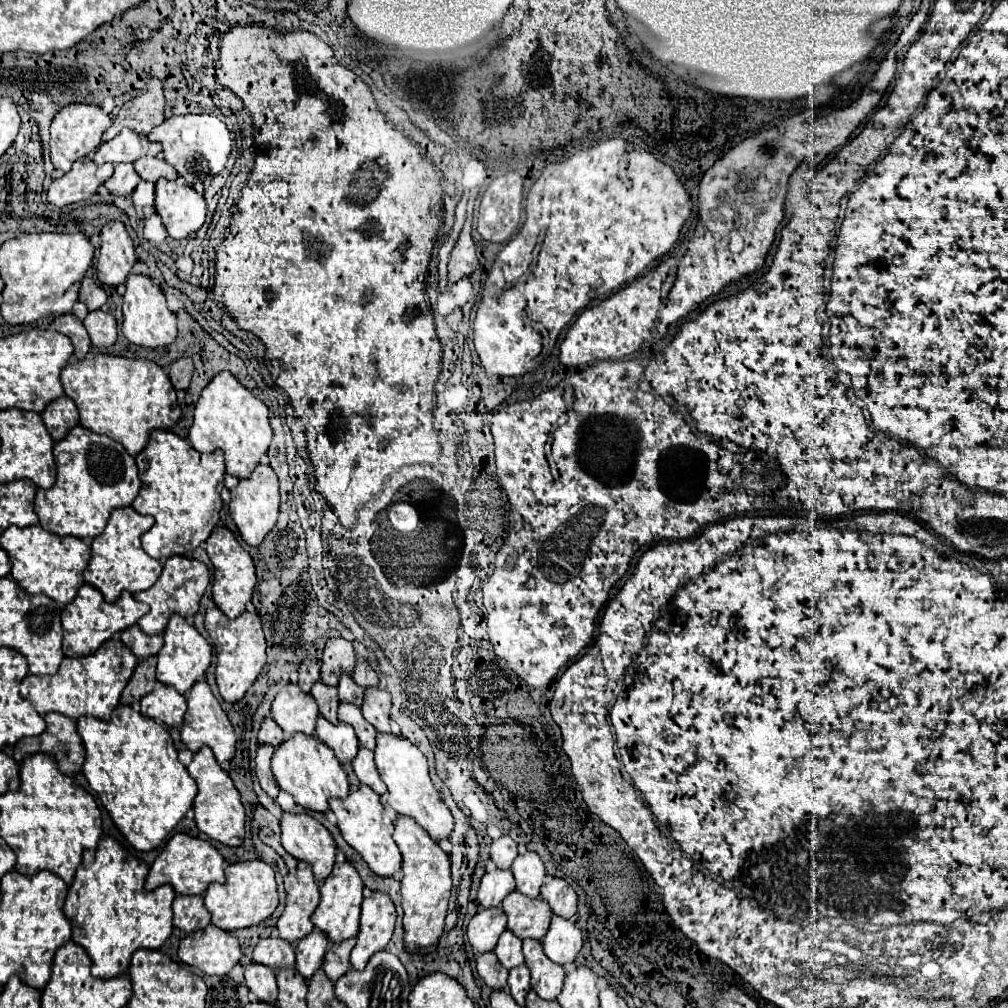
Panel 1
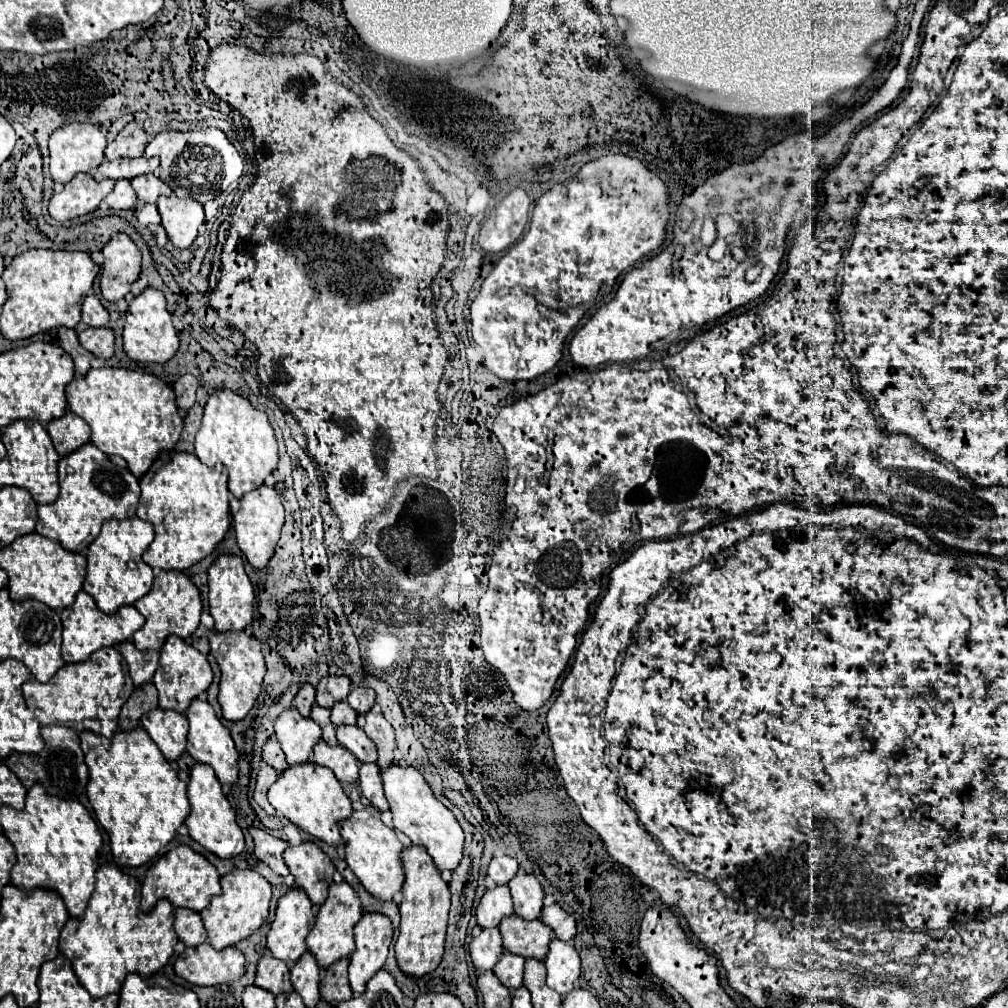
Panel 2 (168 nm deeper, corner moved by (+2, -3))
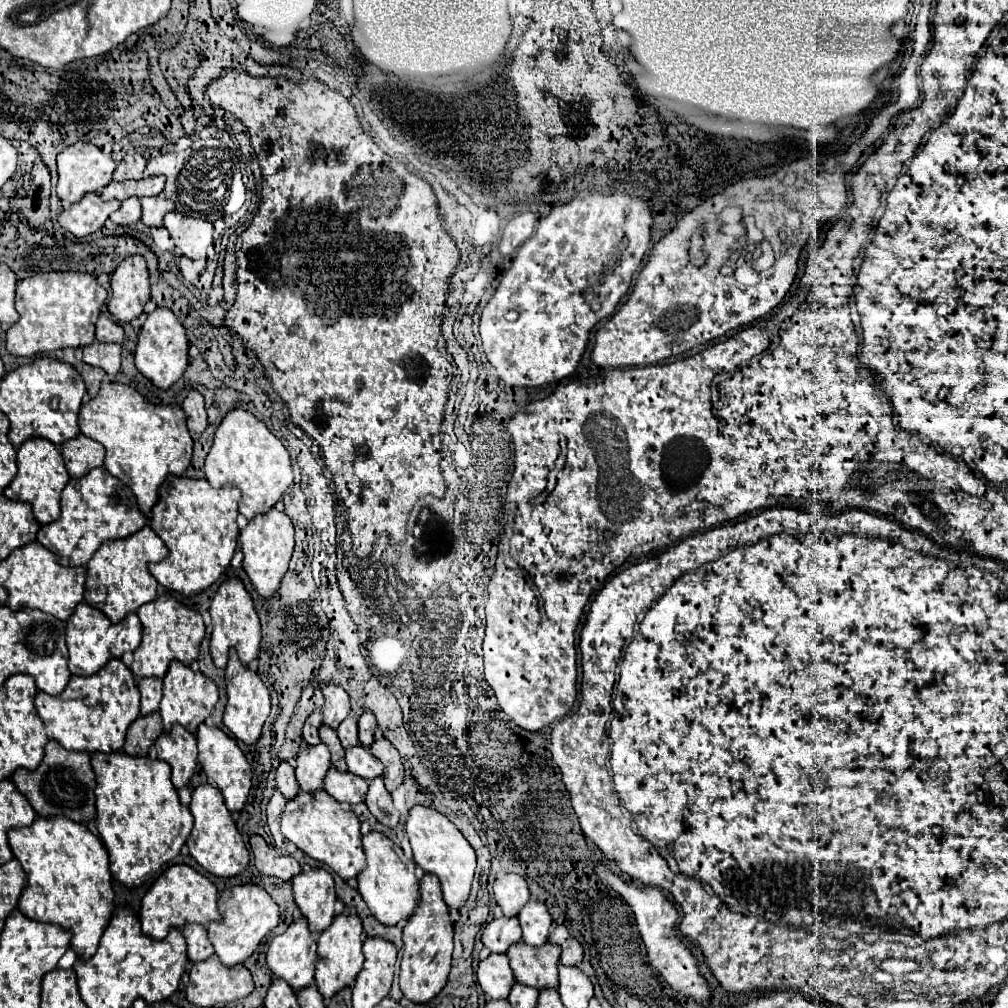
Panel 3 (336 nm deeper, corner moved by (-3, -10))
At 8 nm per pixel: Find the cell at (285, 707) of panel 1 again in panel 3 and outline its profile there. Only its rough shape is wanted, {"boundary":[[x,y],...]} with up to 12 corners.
{"boundary":[[306,746],[296,756],[302,792],[322,790],[330,750]]}

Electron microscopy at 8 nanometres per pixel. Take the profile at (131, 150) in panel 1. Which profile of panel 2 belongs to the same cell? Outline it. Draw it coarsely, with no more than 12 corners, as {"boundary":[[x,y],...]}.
{"boundary":[[157,157],[105,161],[93,177],[133,179],[153,173]]}

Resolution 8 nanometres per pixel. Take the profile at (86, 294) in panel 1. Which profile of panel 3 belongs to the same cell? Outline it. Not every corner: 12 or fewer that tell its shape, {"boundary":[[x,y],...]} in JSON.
{"boundary":[[106,314],[98,318],[96,340],[122,342],[124,330]]}

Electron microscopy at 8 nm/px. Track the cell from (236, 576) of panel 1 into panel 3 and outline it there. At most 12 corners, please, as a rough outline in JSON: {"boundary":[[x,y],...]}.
{"boundary":[[238,578],[210,606],[210,654],[226,668],[228,650],[250,666],[262,634],[252,598]]}

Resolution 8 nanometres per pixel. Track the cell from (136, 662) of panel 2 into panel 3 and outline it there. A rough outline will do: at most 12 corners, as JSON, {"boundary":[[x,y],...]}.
{"boundary":[[142,678],[142,716],[156,712],[162,680]]}

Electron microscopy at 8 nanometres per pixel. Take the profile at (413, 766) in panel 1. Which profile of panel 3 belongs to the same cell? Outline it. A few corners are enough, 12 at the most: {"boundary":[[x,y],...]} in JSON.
{"boundary":[[414,806],[416,866],[438,876],[446,906],[470,896],[476,854],[446,816]]}

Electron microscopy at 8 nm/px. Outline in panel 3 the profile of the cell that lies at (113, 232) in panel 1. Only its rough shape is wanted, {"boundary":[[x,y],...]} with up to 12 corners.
{"boundary":[[142,256],[126,258],[110,280],[108,312],[122,324],[150,300]]}

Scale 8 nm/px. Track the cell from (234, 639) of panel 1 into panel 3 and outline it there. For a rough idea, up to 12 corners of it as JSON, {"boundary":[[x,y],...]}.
{"boundary":[[230,652],[224,726],[244,744],[262,736],[270,692]]}

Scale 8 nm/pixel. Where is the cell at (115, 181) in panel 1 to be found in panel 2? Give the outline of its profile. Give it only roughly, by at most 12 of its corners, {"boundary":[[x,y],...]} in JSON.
{"boundary":[[115,181],[105,197],[113,209],[131,209],[137,195],[129,181]]}

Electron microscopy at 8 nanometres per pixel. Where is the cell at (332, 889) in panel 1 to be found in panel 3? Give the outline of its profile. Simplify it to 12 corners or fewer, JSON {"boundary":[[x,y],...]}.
{"boundary":[[354,908],[320,934],[314,984],[324,1000],[362,970]]}

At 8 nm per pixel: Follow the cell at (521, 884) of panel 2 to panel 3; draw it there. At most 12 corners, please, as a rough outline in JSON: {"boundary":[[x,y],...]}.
{"boundary":[[536,898],[518,914],[526,944],[546,944],[552,918]]}

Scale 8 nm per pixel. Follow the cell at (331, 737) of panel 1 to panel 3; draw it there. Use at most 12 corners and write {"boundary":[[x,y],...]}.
{"boundary":[[330,768],[324,790],[338,802],[364,802],[368,782]]}

